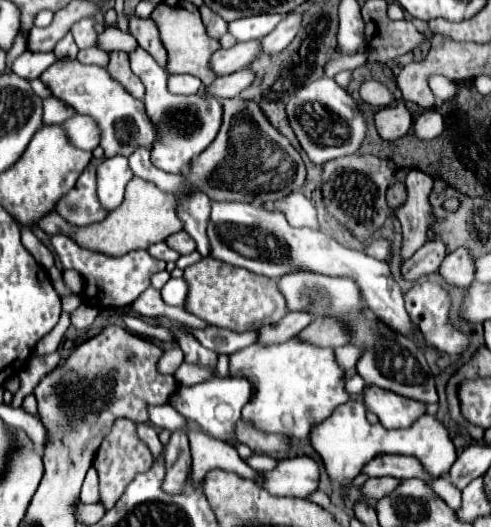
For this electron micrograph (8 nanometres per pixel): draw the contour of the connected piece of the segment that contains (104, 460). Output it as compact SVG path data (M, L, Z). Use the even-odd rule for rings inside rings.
M118 419L112 427L112 431L106 435L104 443L100 445L96 459L94 459L94 467L98 469L100 475L100 501L106 505L106 509L112 509L114 503L122 497L126 485L138 475L150 469L152 463L152 455L148 451L148 447L138 441L136 435L136 425L130 419Z

